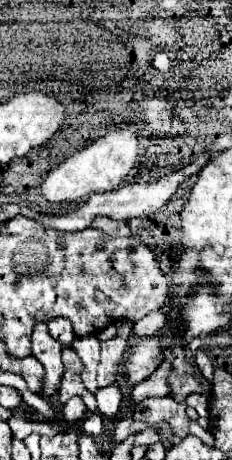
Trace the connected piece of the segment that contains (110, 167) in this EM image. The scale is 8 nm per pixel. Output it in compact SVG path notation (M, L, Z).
M112 130L102 138L92 140L88 146L58 164L42 182L42 194L48 202L82 202L94 192L110 192L124 184L126 176L134 170L140 154L138 136L130 130Z

